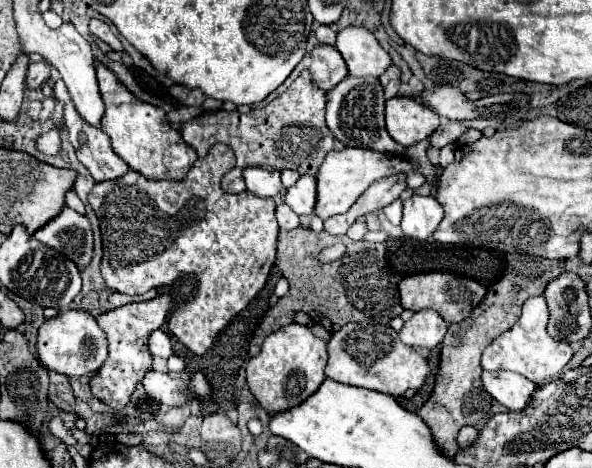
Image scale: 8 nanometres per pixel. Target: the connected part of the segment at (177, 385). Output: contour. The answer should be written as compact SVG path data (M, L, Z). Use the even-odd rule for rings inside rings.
M148 371L142 385L152 399L156 399L158 403L170 405L170 407L184 407L194 399L194 395L196 397L212 397L214 395L212 385L200 371L194 373L188 381L174 379L168 373Z

